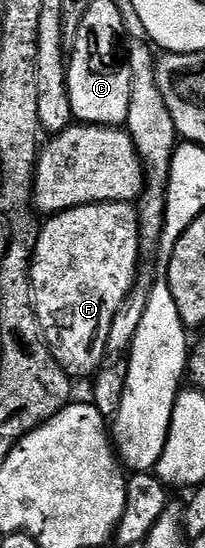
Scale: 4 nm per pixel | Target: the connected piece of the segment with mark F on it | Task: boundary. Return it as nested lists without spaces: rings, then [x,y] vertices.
[[[85,204],[79,208],[70,208],[67,212],[59,212],[51,215],[50,220],[42,228],[38,240],[33,241],[34,259],[30,261],[30,292],[34,295],[34,313],[38,315],[38,327],[43,340],[54,361],[64,369],[66,375],[71,378],[77,376],[93,377],[99,371],[102,356],[107,355],[106,343],[108,342],[110,327],[117,312],[122,310],[128,297],[131,295],[130,287],[134,284],[134,271],[138,268],[138,232],[140,233],[139,213],[130,204]]]

